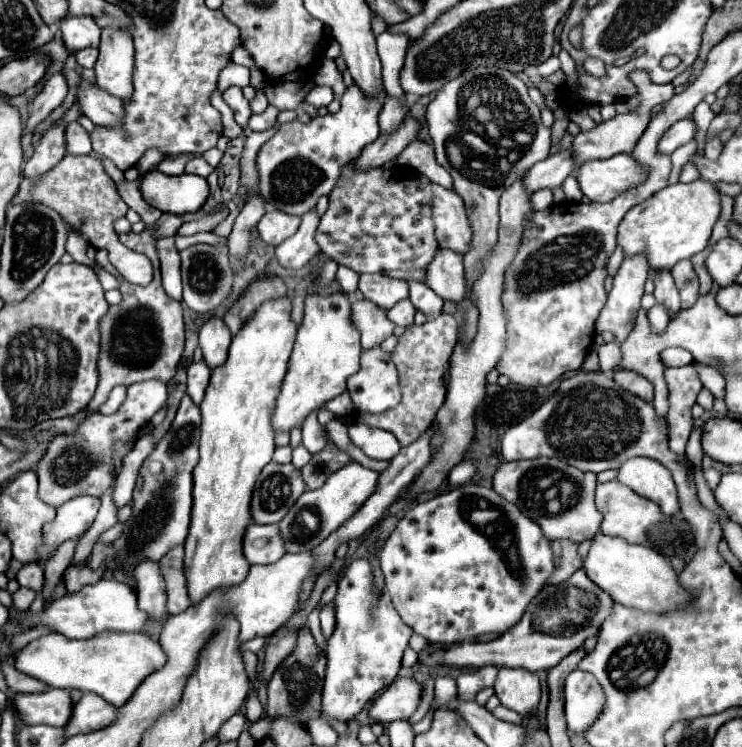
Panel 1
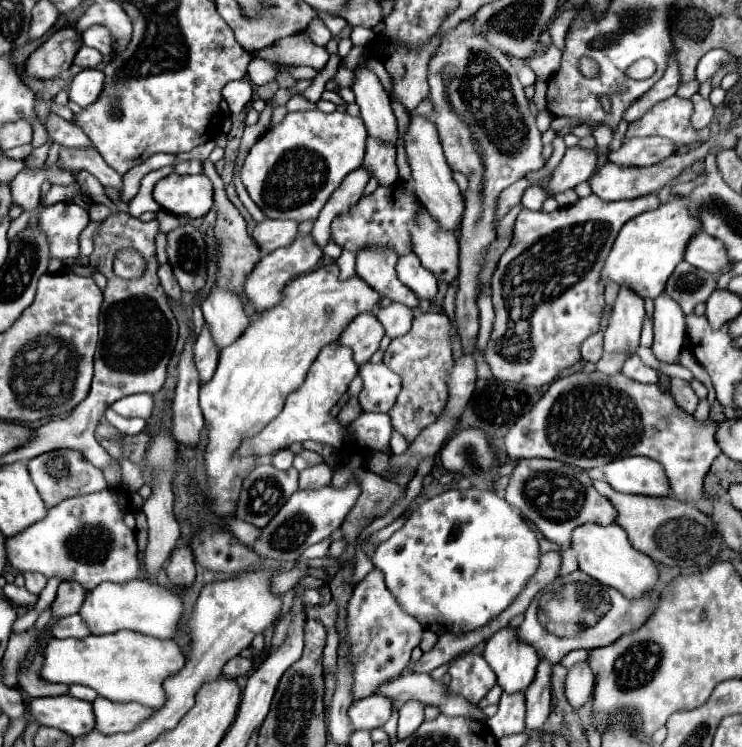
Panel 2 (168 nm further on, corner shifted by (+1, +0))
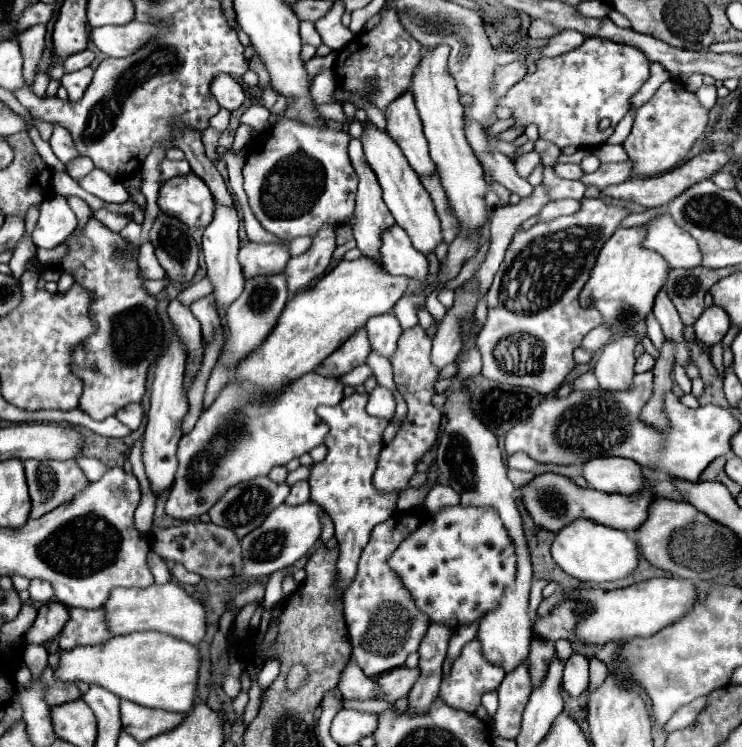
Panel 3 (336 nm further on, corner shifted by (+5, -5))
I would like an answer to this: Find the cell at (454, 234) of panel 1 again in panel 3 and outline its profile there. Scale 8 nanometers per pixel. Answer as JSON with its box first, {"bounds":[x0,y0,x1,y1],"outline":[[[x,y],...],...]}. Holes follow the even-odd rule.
{"bounds":[386,92,436,178],"outline":[[[410,92],[394,100],[386,110],[386,130],[388,134],[396,140],[400,150],[404,152],[406,160],[410,162],[412,170],[422,178],[422,176],[432,176],[436,174],[436,164],[430,158],[428,152],[428,140],[422,130],[422,120],[416,112],[414,98]]]}

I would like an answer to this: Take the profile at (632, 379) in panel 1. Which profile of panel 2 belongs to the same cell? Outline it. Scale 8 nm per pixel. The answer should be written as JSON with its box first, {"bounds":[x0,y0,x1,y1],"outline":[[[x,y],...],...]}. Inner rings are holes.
{"bounds":[622,355,658,383],"outline":[[[630,355],[626,359],[626,363],[622,367],[622,373],[628,375],[630,379],[634,379],[634,381],[640,381],[640,383],[658,383],[656,369],[644,365],[638,355]]]}

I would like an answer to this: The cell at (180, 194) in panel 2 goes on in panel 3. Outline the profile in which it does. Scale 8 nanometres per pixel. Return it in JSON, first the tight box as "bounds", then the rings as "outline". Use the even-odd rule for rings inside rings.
{"bounds":[158,174,214,228],"outline":[[[194,174],[164,182],[158,206],[164,214],[182,220],[190,228],[204,228],[214,218],[214,198],[208,186]]]}

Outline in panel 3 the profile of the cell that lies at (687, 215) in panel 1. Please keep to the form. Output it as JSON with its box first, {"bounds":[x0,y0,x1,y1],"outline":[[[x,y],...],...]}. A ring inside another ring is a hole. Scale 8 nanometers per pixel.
{"bounds":[580,226,668,338],"outline":[[[644,226],[618,228],[600,250],[596,268],[580,294],[580,304],[594,306],[602,314],[602,322],[612,330],[614,338],[628,334],[652,312],[654,298],[662,290],[668,276],[666,260],[656,250],[642,246],[646,236],[644,230]]]}

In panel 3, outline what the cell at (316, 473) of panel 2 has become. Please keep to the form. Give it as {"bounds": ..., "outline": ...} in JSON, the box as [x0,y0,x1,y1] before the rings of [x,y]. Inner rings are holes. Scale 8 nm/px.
{"bounds":[286,482,310,504],"outline":[[[296,482],[290,488],[290,496],[286,498],[286,504],[302,504],[310,500],[310,486],[308,482]]]}

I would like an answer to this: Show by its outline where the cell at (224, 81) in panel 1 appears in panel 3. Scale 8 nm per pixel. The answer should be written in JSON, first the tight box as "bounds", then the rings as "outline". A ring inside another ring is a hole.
{"bounds":[210,110,230,132],"outline":[[[220,110],[212,120],[210,120],[210,126],[212,128],[216,128],[218,132],[224,132],[226,130],[226,126],[228,126],[228,118],[230,118],[230,112],[228,110]]]}

